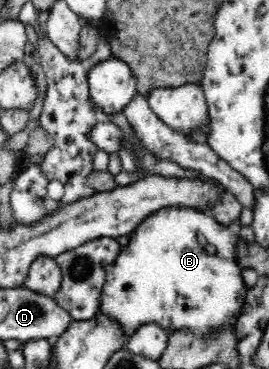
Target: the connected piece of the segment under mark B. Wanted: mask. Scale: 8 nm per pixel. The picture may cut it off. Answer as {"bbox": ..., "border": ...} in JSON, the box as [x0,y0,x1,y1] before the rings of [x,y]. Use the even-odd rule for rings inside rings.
{"bbox":[98,205,248,341],"border":[[[178,205],[178,207],[162,207],[162,209],[154,211],[154,213],[150,213],[150,215],[128,235],[127,245],[122,247],[122,251],[118,253],[118,257],[114,259],[112,266],[106,269],[106,281],[104,281],[102,293],[100,293],[98,314],[108,316],[108,319],[112,320],[112,322],[118,326],[118,330],[126,336],[126,341],[128,341],[131,335],[134,335],[134,332],[139,327],[146,324],[156,324],[166,330],[168,335],[178,330],[188,330],[188,332],[192,332],[192,334],[198,338],[203,338],[212,332],[221,332],[227,327],[234,327],[247,300],[248,291],[248,286],[241,276],[243,268],[239,264],[239,261],[237,261],[237,245],[240,241],[240,230],[242,227],[238,219],[234,219],[232,223],[220,223],[208,212],[200,211],[193,207],[182,207],[181,205]]]}

